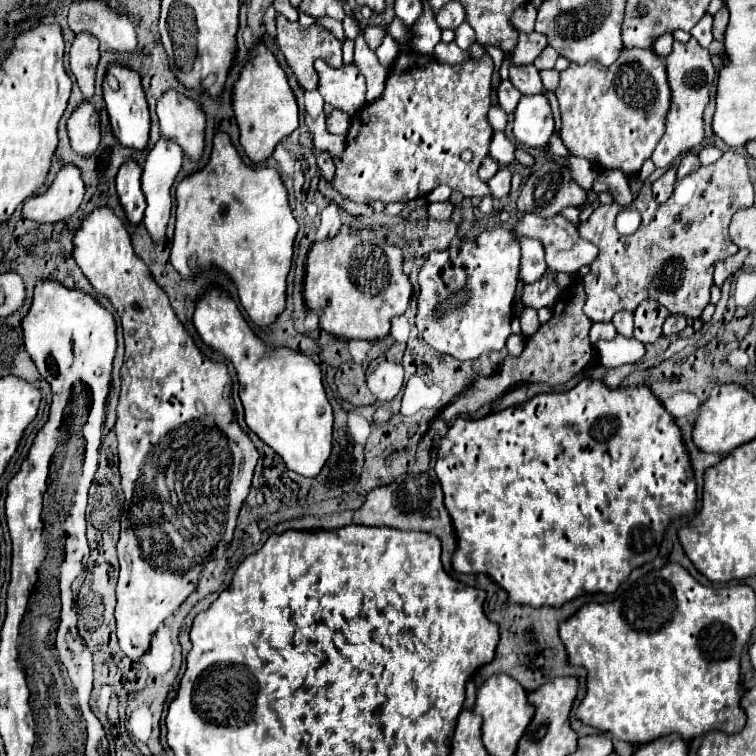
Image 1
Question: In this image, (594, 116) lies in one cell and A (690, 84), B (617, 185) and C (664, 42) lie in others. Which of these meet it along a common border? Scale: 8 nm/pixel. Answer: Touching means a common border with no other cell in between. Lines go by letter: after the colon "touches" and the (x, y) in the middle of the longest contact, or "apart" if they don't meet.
A: touches (668, 109)
B: touches (617, 169)
C: touches (657, 54)

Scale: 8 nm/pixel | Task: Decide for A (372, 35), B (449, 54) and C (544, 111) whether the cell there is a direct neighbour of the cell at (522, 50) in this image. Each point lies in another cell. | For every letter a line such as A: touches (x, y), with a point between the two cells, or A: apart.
A: apart
B: apart
C: apart

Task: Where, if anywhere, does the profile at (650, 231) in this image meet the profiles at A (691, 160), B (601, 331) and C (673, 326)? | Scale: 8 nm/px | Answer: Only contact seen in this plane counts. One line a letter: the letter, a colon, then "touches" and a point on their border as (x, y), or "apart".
A: touches (689, 173)
B: touches (602, 321)
C: touches (679, 314)

